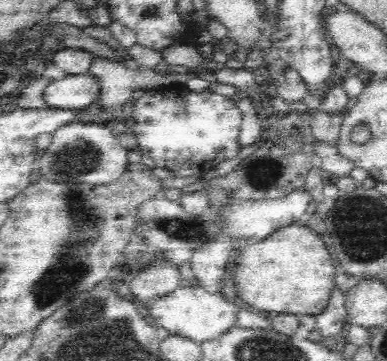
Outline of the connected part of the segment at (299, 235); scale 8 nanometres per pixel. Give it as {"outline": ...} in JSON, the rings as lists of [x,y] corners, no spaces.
{"outline":[[[294,223],[274,231],[265,241],[246,244],[240,250],[232,269],[233,284],[235,284],[237,295],[247,305],[254,307],[255,311],[264,314],[270,311],[280,313],[272,319],[271,328],[281,335],[293,336],[300,322],[297,316],[317,315],[325,309],[329,301],[335,284],[335,268],[323,241],[327,239],[325,237],[319,239],[313,223],[305,223],[305,225]]]}

